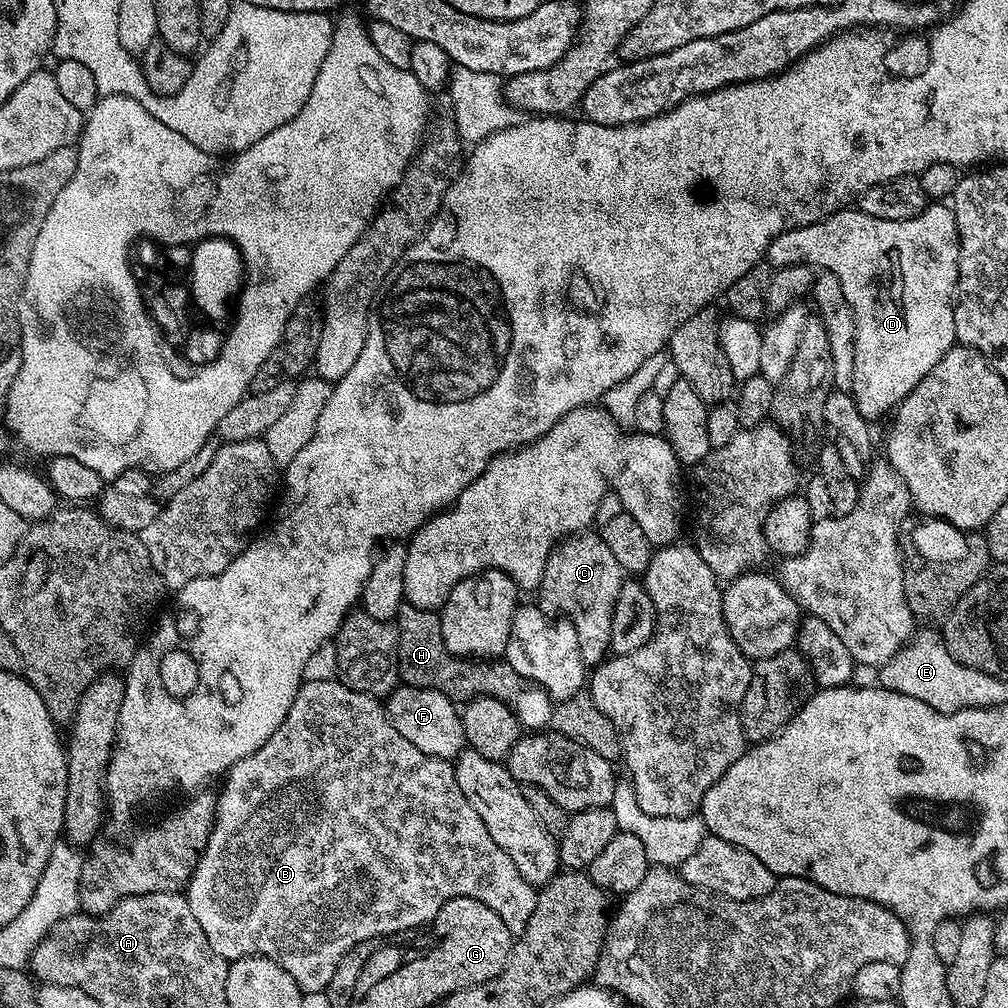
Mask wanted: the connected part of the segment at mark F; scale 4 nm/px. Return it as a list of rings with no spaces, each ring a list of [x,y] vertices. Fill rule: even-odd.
[[[401,683],[393,690],[392,695],[387,697],[386,711],[394,730],[398,730],[398,734],[402,734],[406,742],[418,746],[422,754],[455,761],[456,757],[465,751],[464,731],[458,708],[446,694]]]

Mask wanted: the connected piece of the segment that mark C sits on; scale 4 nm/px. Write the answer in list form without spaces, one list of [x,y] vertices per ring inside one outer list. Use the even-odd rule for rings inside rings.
[[[592,530],[564,537],[563,540],[553,544],[552,553],[546,558],[546,570],[542,574],[538,595],[544,599],[543,607],[549,613],[568,620],[574,626],[585,665],[595,666],[609,655],[610,622],[620,587],[624,584],[625,579],[626,573],[618,566],[618,558],[614,558],[614,554],[610,554],[610,546],[606,546],[602,537]]]

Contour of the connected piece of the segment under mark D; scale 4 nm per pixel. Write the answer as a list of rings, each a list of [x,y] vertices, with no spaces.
[[[932,202],[914,218],[887,220],[886,218],[870,218],[870,214],[860,211],[859,207],[845,206],[825,220],[819,220],[810,226],[795,228],[786,235],[788,240],[786,240],[786,246],[782,250],[785,261],[803,262],[809,266],[815,266],[817,269],[830,271],[834,274],[834,278],[838,278],[838,282],[842,282],[842,294],[846,294],[846,302],[850,306],[850,314],[854,318],[854,374],[852,375],[850,393],[856,400],[858,410],[861,411],[867,421],[875,422],[879,416],[886,415],[885,417],[887,417],[907,398],[910,390],[914,390],[914,386],[918,386],[918,382],[922,382],[922,378],[926,378],[926,374],[930,374],[930,370],[934,370],[934,366],[938,366],[938,362],[957,343],[952,305],[956,295],[956,283],[958,282],[960,239],[951,207],[944,202]]]

